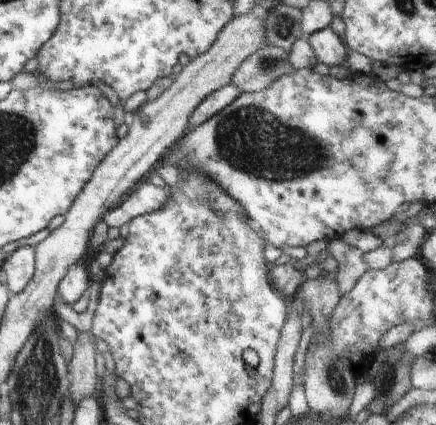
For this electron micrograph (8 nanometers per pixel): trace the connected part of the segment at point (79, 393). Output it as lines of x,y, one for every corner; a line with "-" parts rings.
78,333
78,337
73,343
73,358
69,362
69,374
71,379
71,385
69,386
69,394
75,402
75,408
77,402
81,401
84,397
93,396
95,384
97,381
96,376
96,353
94,349
94,342
88,333

